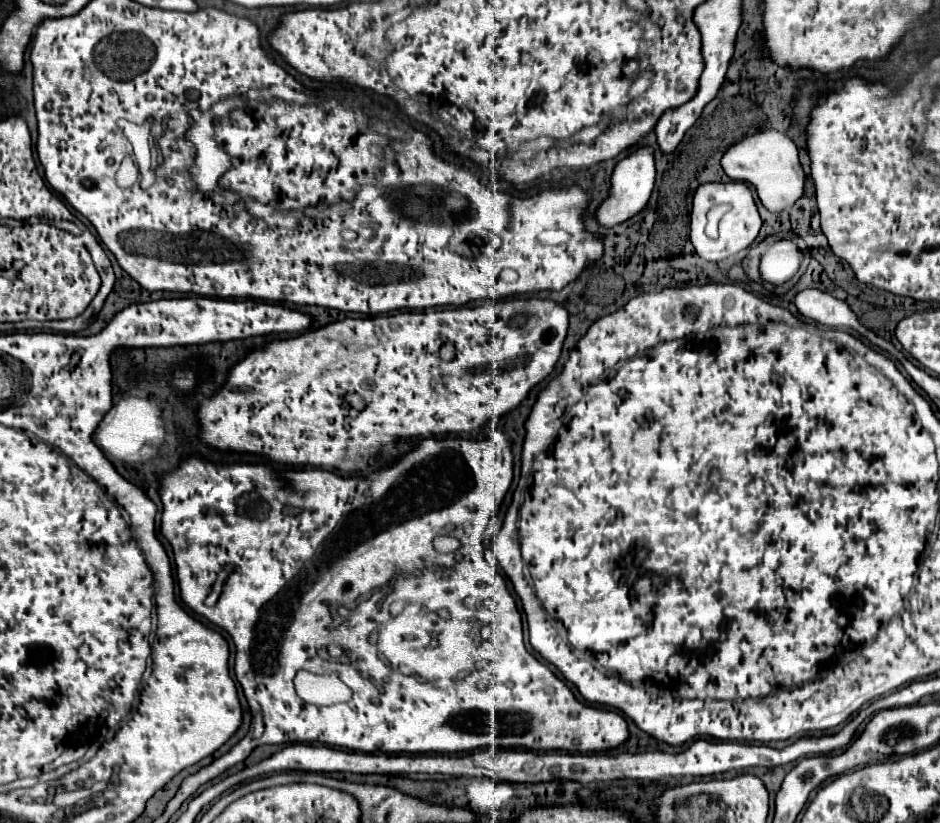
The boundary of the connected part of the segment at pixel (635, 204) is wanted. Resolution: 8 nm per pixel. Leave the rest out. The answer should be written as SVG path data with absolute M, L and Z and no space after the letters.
M642 147L642 149L636 149L634 153L630 153L626 159L622 159L614 169L608 197L602 201L602 205L594 213L598 225L616 227L616 225L632 219L634 215L638 215L650 199L650 193L652 193L652 187L654 187L654 175L656 175L656 169L654 169L652 149Z

